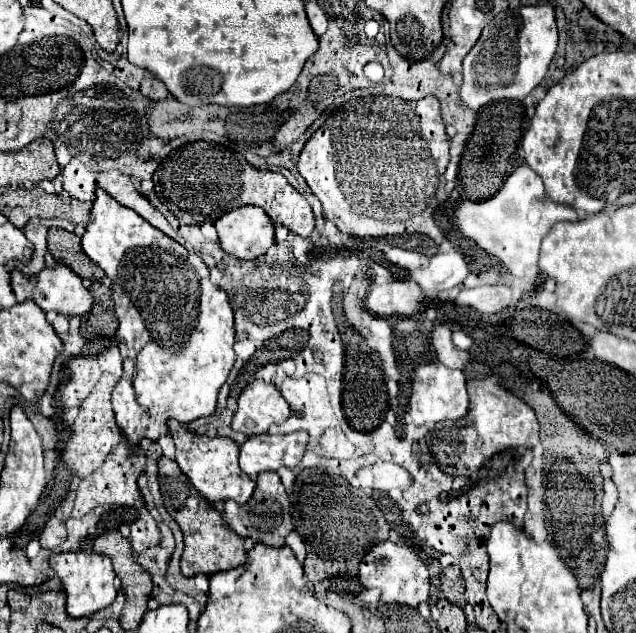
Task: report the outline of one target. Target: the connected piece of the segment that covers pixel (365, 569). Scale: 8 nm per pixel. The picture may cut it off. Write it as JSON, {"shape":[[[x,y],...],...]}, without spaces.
{"shape":[[[379,541],[371,547],[371,553],[363,557],[359,563],[359,581],[363,587],[381,589],[381,603],[383,605],[409,605],[417,607],[421,601],[429,599],[429,571],[423,565],[423,561],[417,557],[417,553],[407,547],[393,541]]]}

